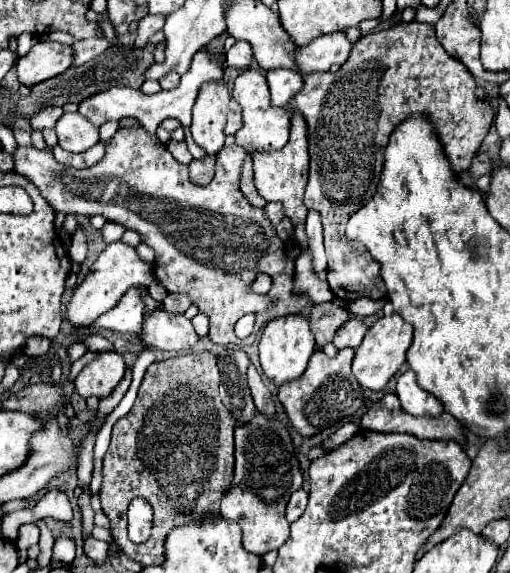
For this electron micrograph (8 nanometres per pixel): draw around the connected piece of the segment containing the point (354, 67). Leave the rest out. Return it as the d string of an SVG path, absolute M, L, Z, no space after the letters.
M416 20L400 22L394 28L362 36L358 42L354 42L348 60L340 66L336 74L332 74L332 80L330 72L316 72L304 76L304 88L290 100L290 108L302 112L308 122L310 180L306 184L304 204L306 208L318 210L322 214L330 290L336 298L344 302L364 296L372 300L382 300L386 298L386 288L380 278L380 266L368 254L366 246L360 246L344 236L344 224L348 222L350 214L354 214L366 200L374 196L382 170L382 148L388 144L390 132L412 114L426 114L438 132L452 170L460 174L462 170L470 168L470 162L476 156L482 138L488 134L488 128L494 120L494 110L488 100L480 100L476 96L474 76L462 62L446 54L442 44L436 40L434 28Z

